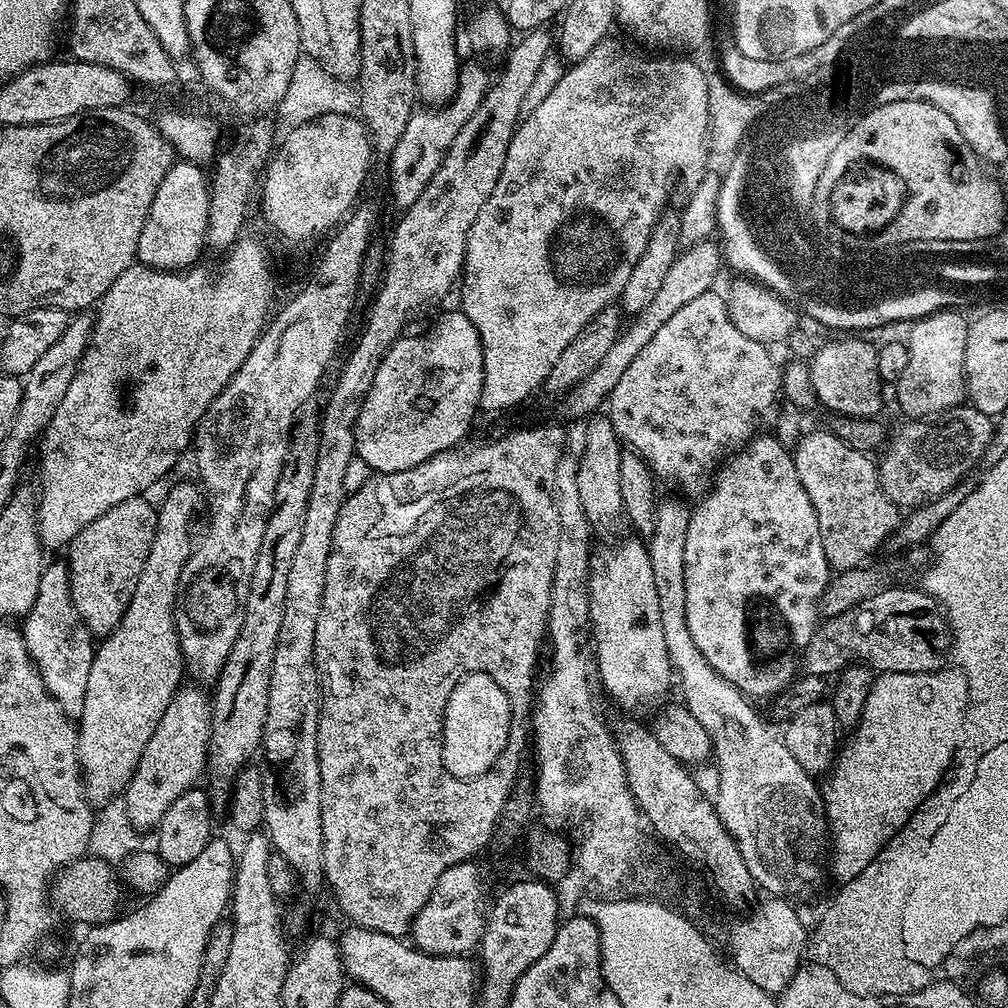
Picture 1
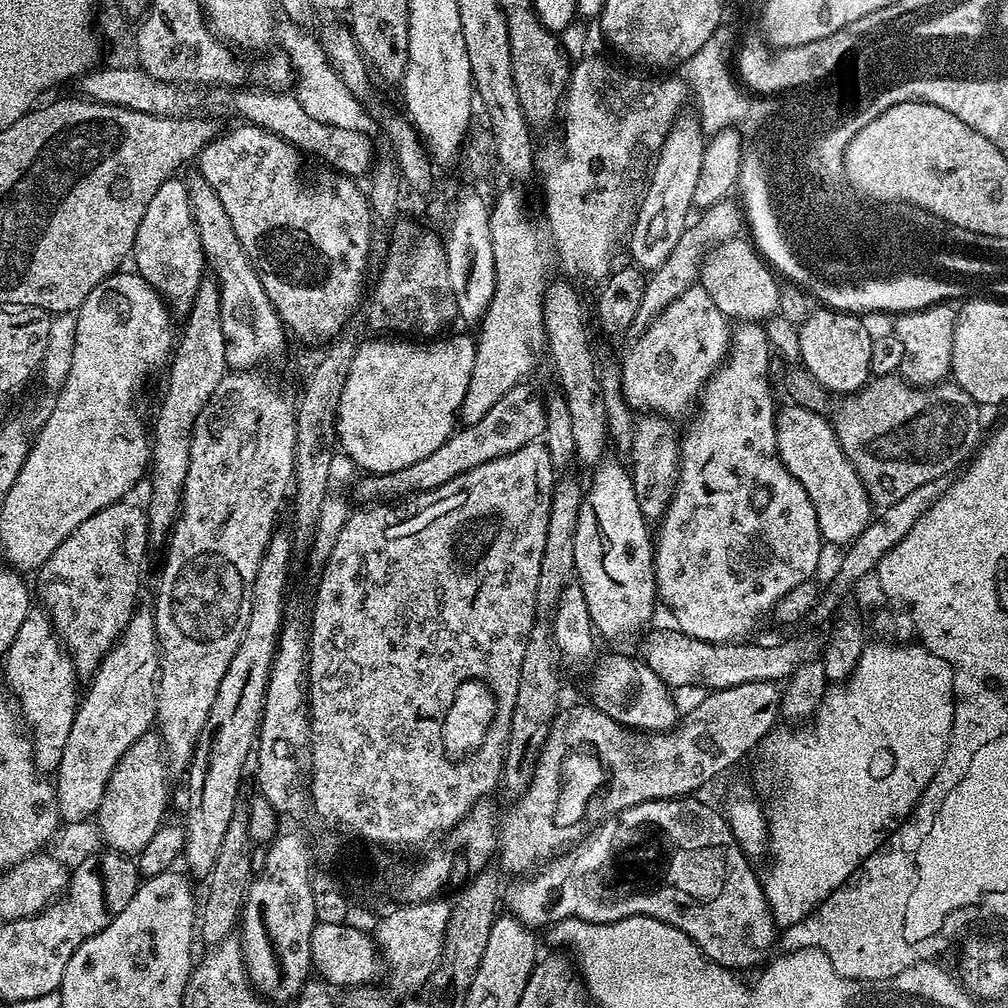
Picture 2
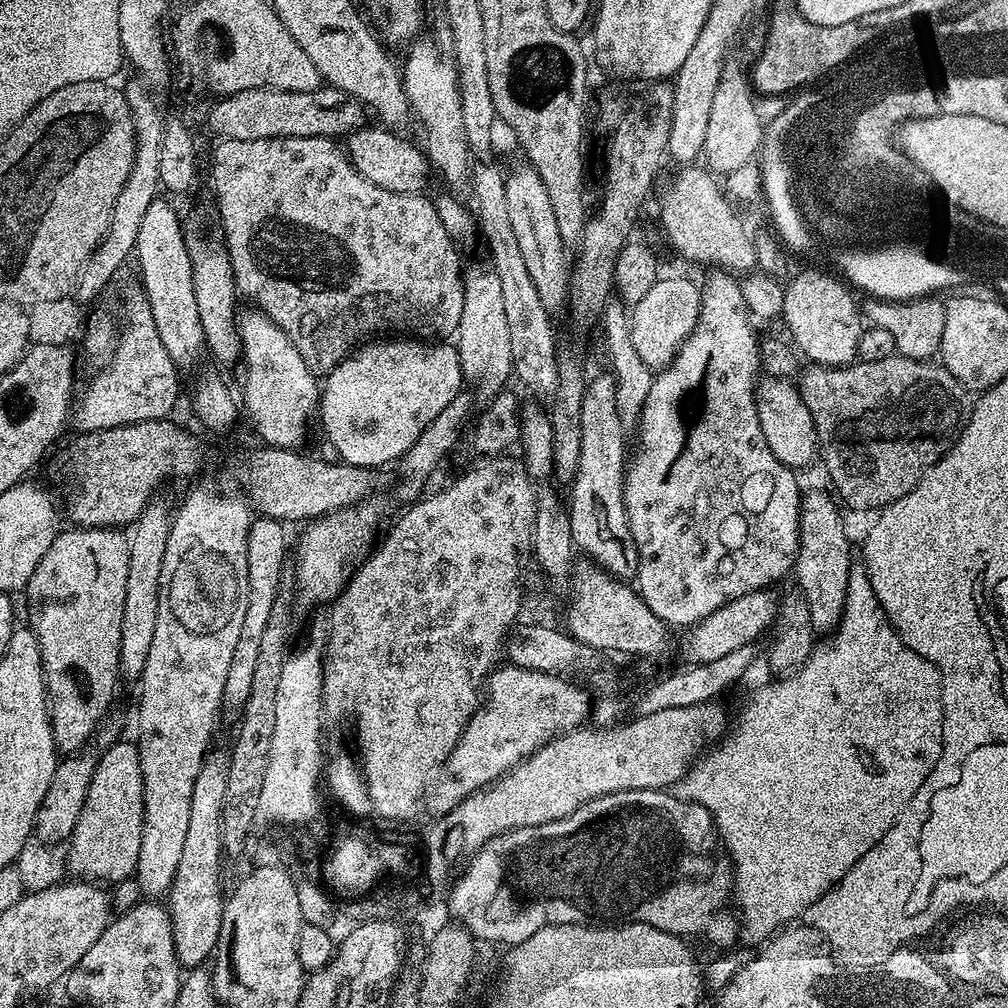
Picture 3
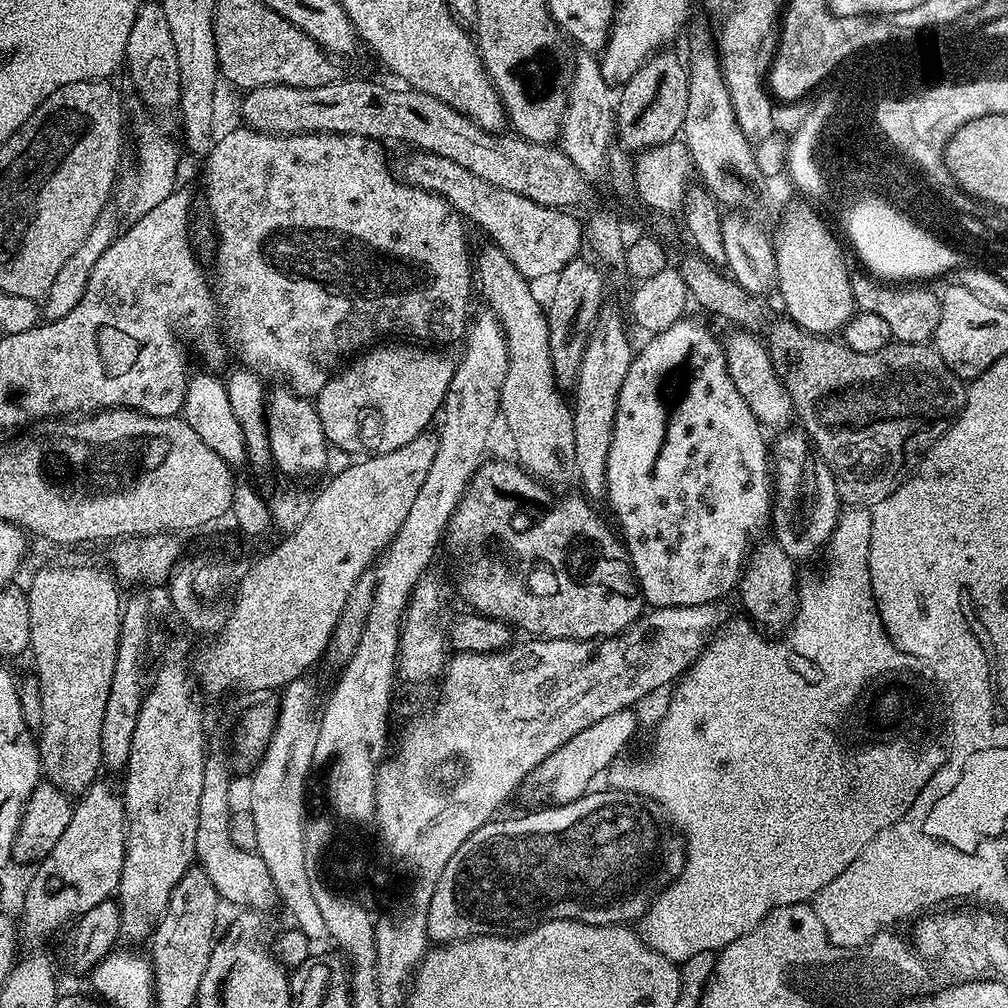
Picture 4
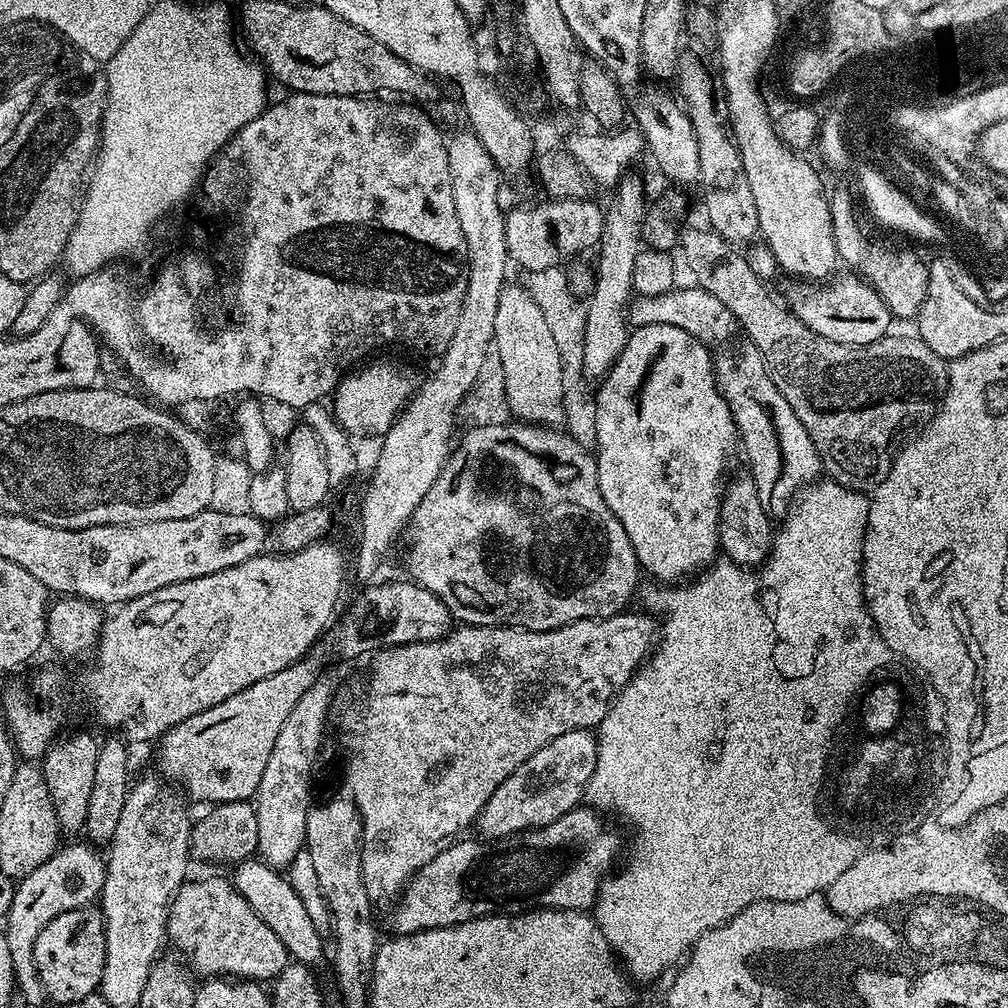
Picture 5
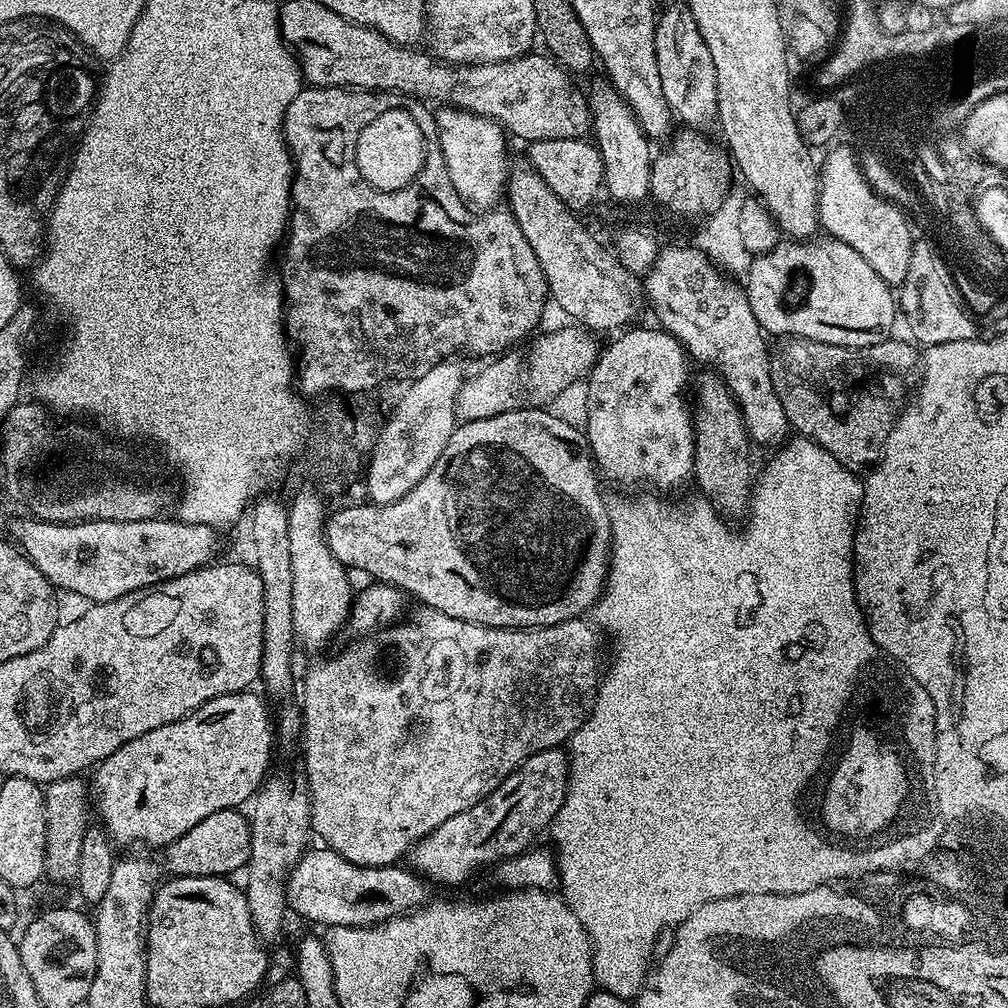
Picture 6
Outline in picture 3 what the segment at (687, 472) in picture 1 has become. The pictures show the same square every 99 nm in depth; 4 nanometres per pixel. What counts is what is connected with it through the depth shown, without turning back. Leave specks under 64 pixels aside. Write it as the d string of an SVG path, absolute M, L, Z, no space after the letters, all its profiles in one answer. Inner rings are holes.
M680 276L657 278L642 302L631 305L630 315L638 358L653 370L669 367L700 317L700 288Z

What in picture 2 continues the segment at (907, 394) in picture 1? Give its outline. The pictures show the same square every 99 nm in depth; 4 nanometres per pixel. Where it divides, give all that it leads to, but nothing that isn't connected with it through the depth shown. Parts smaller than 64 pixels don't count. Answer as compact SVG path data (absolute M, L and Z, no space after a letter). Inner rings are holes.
M936 303L914 312L901 312L895 317L894 334L906 349L899 377L913 388L931 388L949 379L952 370L952 339L957 309L951 303Z

